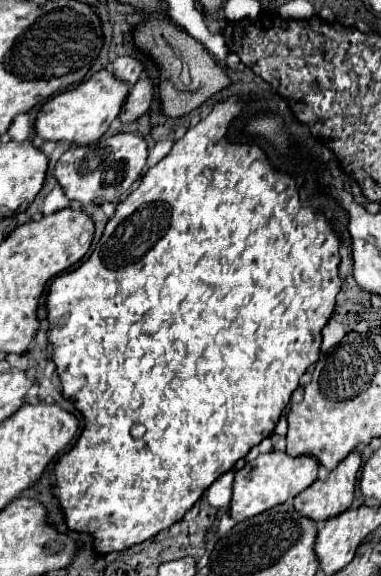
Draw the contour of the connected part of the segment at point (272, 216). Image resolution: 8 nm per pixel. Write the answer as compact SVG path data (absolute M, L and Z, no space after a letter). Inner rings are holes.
M228 97L214 105L214 109L200 119L192 129L178 139L172 151L142 177L142 183L118 203L114 217L108 221L102 239L94 253L82 261L70 273L54 279L48 293L48 341L54 347L56 371L62 379L62 393L72 399L76 409L86 417L86 427L76 445L56 465L56 489L68 529L86 531L94 535L94 547L98 553L122 551L138 545L160 531L168 529L184 517L184 513L202 497L202 493L226 471L234 467L254 445L274 433L280 413L288 405L300 377L306 369L318 361L322 335L320 331L328 323L334 311L334 299L340 293L340 237L330 219L320 209L304 207L298 191L290 185L296 183L286 171L276 169L270 163L268 153L256 143L238 143L228 139L230 125L246 111L242 97ZM134 423L146 425L142 439L130 437Z

